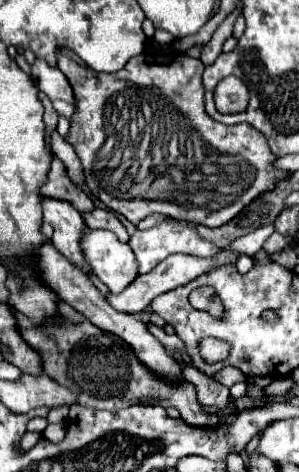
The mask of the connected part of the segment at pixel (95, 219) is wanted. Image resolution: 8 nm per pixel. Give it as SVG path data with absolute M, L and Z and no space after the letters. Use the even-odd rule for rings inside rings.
M95 207L92 213L84 213L82 217L84 217L84 221L86 221L86 225L90 227L90 230L104 229L114 231L122 243L128 243L126 241L126 237L130 239L128 231L124 229L124 225L111 210ZM107 224L109 224L109 228L107 228Z

